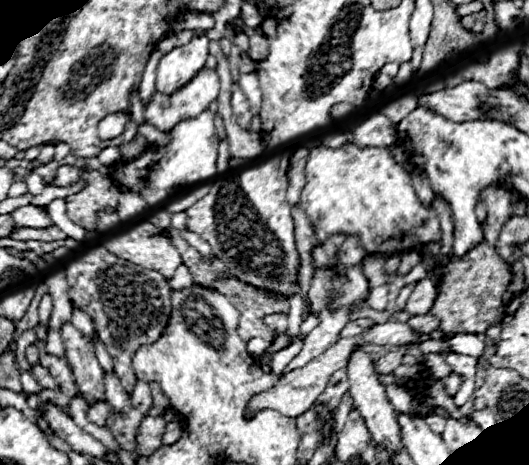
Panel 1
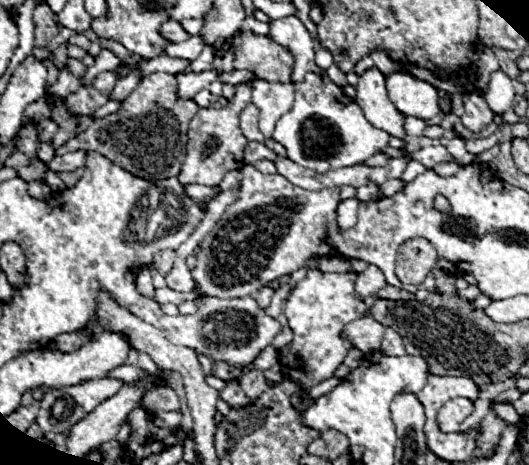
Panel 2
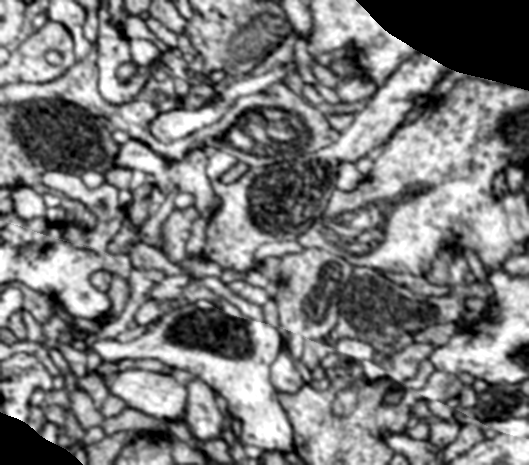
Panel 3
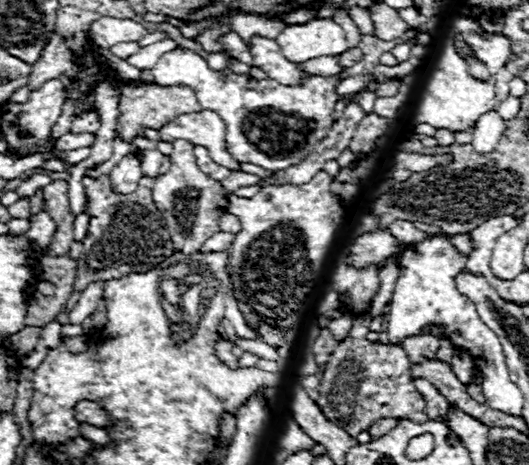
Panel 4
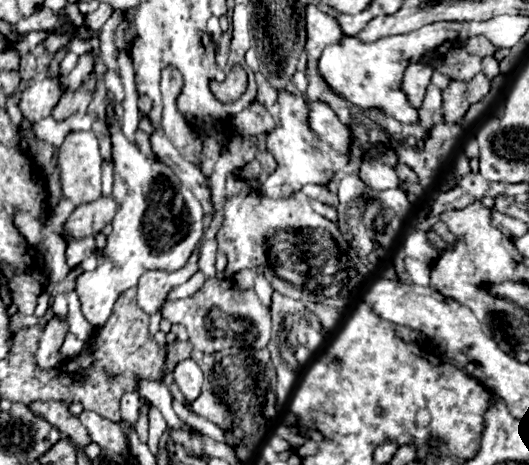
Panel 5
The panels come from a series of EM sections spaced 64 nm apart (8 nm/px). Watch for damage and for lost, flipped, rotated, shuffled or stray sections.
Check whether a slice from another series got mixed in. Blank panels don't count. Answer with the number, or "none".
none

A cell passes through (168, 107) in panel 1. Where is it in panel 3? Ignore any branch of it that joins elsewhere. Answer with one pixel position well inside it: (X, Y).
(203, 416)

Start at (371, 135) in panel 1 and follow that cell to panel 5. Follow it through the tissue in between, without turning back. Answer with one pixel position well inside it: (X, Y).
(325, 122)

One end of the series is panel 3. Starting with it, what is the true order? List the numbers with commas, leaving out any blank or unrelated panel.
3, 5, 4, 2, 1

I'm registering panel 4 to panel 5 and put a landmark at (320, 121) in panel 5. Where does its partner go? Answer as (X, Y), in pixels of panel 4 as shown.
(365, 246)

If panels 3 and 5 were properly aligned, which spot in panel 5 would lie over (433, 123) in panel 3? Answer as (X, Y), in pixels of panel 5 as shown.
(410, 359)

